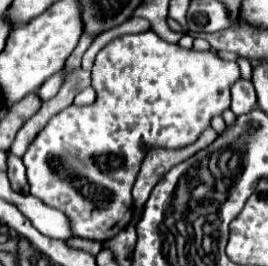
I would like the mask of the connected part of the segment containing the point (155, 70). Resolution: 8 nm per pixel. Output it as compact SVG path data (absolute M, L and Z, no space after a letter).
M151 30L111 40L99 50L91 72L91 86L97 92L97 100L89 106L73 104L53 116L27 148L23 164L27 168L31 194L47 206L61 210L69 218L73 236L99 242L113 238L131 220L131 188L145 154L151 148L177 150L195 142L199 134L211 126L211 118L221 116L231 106L231 86L239 78L237 62L227 62L215 52L187 50L179 44L169 44Z

